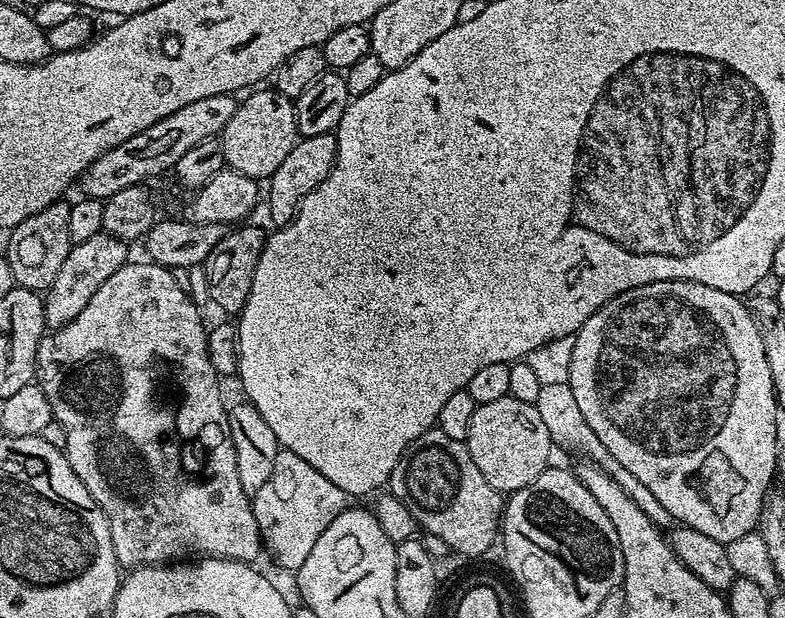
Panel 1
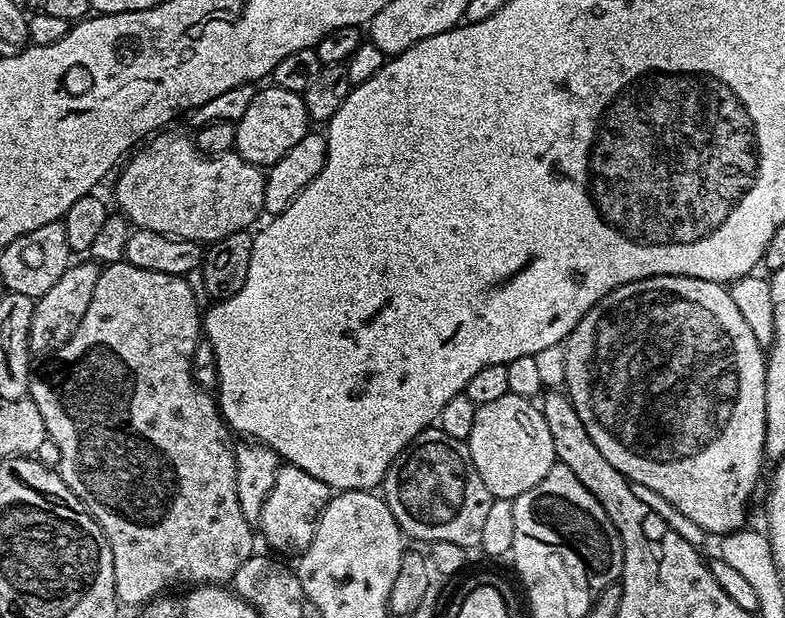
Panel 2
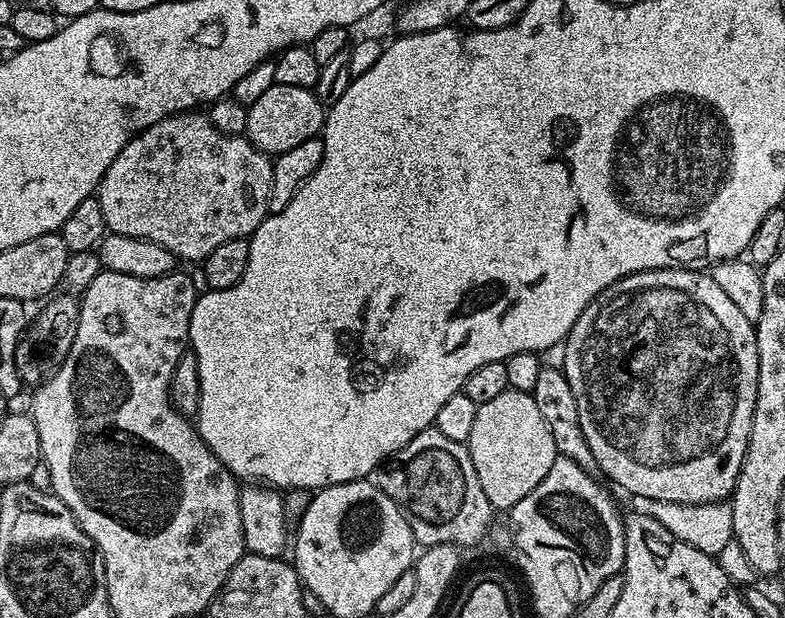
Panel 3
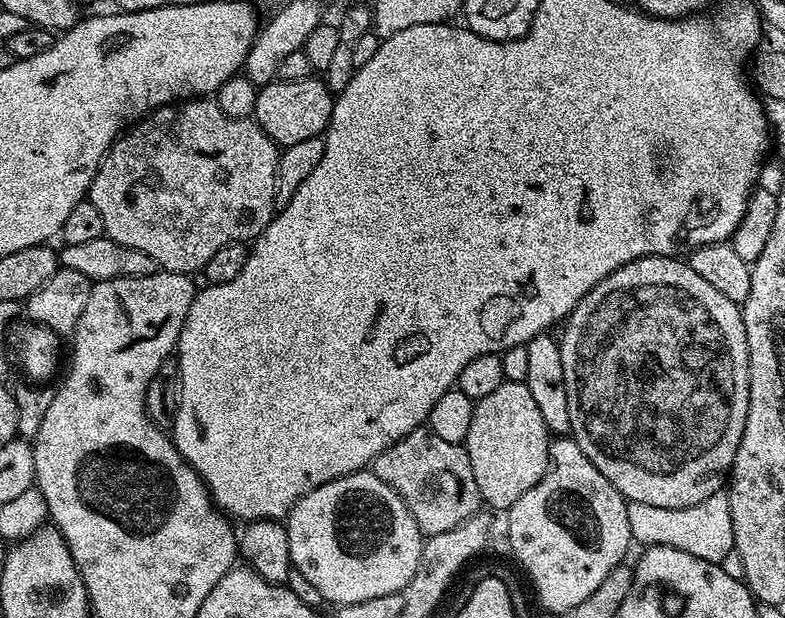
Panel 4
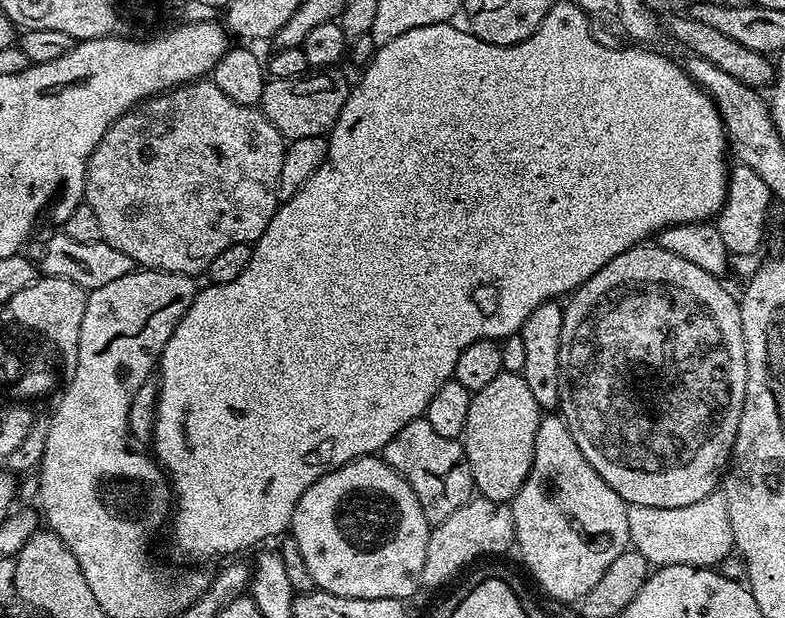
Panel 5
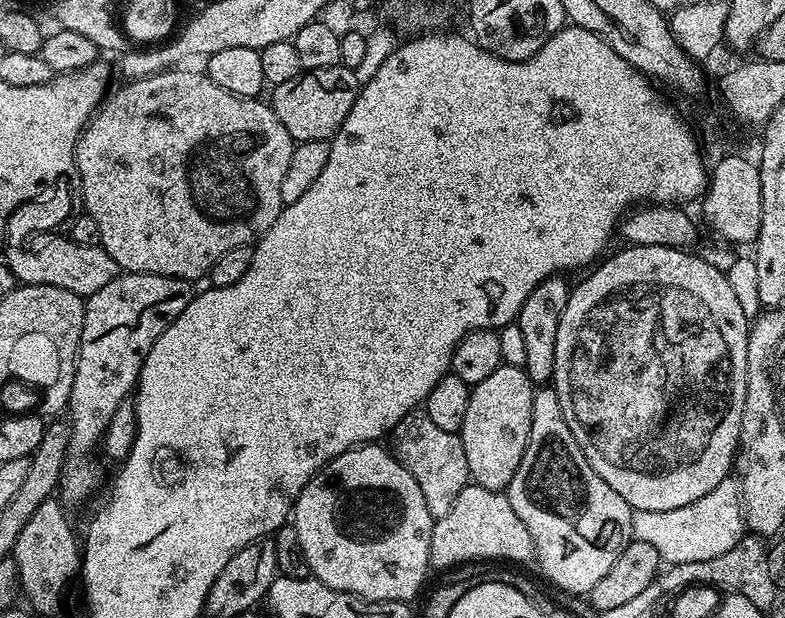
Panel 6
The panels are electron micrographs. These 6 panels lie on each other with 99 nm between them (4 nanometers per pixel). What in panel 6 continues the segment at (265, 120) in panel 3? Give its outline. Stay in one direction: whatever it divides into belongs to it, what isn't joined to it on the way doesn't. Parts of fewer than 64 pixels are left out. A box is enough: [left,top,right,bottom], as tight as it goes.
[270,66,357,141]

